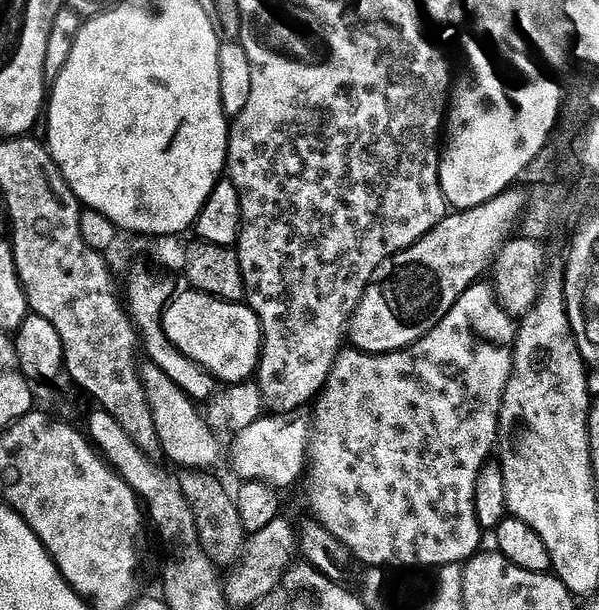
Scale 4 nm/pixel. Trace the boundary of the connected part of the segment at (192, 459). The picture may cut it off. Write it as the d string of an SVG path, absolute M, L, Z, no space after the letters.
M148 362L142 368L142 372L143 384L149 397L149 409L153 409L153 425L157 425L157 437L163 446L163 455L171 458L176 463L176 468L191 468L205 472L215 469L222 459L224 462L225 447L223 449L218 437L211 432L210 425L203 420L203 415L199 412L202 410L195 400L173 381L169 381L169 377L165 377L165 373L161 373L161 369L157 369L155 363Z

